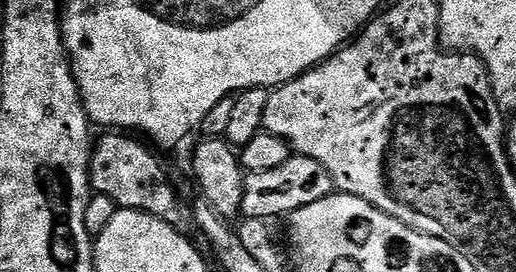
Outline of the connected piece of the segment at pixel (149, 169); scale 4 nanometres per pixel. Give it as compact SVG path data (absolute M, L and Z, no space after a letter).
M115 131L103 136L107 137L100 141L98 138L91 150L92 190L101 195L109 195L109 199L113 199L119 209L136 209L154 217L162 217L165 223L182 230L183 209L179 206L179 197L175 194L162 163L146 149L148 146L134 136L120 135Z

